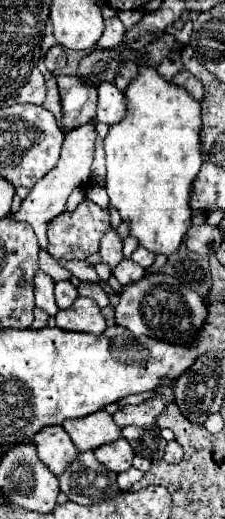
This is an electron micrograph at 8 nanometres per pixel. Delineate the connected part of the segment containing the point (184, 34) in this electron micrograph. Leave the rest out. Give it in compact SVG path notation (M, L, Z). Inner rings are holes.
M188 20L181 30L176 30L173 26L169 26L165 29L164 33L169 33L175 36L175 38L182 43L183 46L188 45L190 42L191 34L193 32L193 23Z

